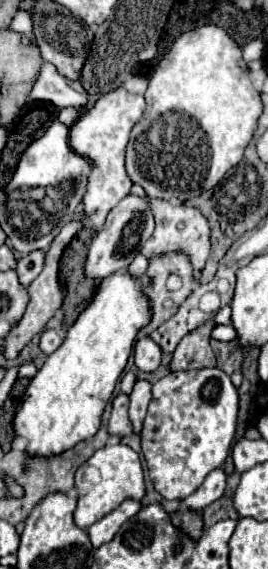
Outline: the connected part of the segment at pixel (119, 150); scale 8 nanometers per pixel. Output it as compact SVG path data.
M123 87L99 97L91 109L87 109L69 129L71 149L91 161L91 175L87 179L87 189L83 195L85 227L91 227L93 237L99 235L109 211L131 193L131 179L125 173L125 145L133 125L141 119L145 111L143 95L133 95Z

